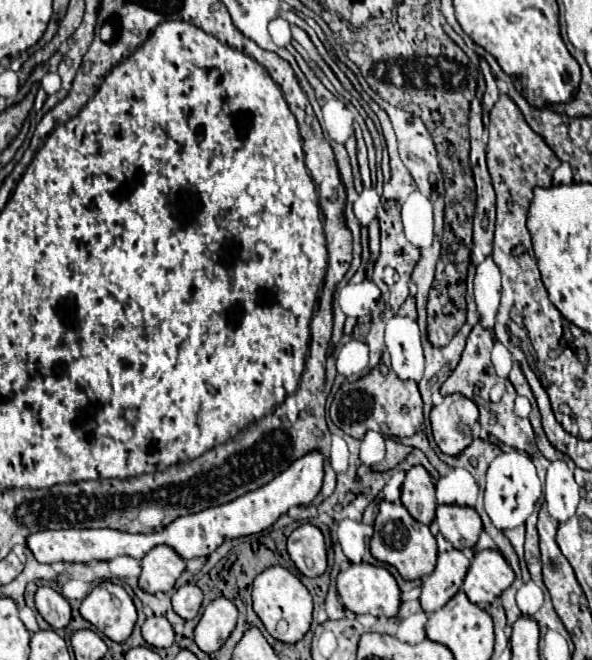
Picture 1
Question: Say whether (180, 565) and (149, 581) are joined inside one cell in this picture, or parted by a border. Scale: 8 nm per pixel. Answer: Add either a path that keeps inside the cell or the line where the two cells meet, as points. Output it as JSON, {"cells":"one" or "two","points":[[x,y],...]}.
{"cells":"one","points":[[164,567]]}

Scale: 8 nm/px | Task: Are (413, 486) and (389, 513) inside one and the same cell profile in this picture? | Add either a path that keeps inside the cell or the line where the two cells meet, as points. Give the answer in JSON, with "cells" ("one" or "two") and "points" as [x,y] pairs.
{"cells":"two","points":[[401,502],[406,507],[406,510],[408,510],[412,518],[415,518],[416,520],[418,520],[418,522],[421,522],[422,524],[428,525]]}

